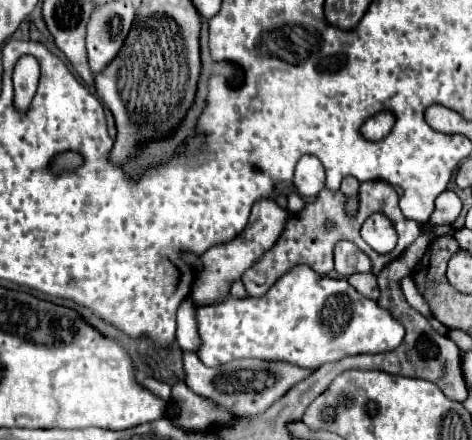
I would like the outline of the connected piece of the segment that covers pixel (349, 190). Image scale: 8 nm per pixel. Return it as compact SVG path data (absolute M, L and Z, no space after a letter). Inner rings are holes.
M345 177L343 179L341 193L347 199L347 207L345 207L347 215L355 215L355 211L357 211L357 205L359 205L359 201L357 201L357 189L359 189L359 181L355 177Z

